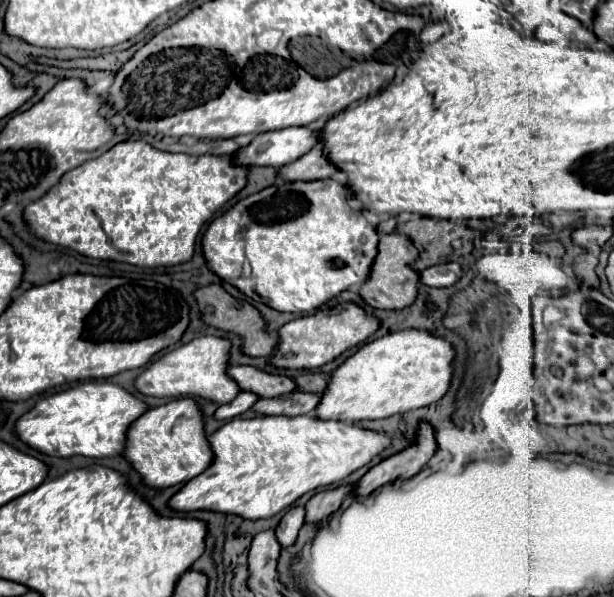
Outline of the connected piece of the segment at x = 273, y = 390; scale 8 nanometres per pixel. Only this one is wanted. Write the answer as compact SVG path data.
M241 365L241 367L229 367L227 375L241 387L241 391L255 393L263 399L267 397L279 397L285 393L295 391L295 383L285 375L271 375L263 373L255 367Z

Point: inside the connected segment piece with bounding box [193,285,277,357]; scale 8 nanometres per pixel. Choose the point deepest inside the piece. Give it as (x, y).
(218, 309)

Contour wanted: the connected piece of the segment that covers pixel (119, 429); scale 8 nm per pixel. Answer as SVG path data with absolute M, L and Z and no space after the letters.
M83 381L37 401L31 411L15 421L13 433L27 447L49 457L69 459L75 455L83 455L103 459L123 451L127 427L145 411L147 405L143 401L115 383Z

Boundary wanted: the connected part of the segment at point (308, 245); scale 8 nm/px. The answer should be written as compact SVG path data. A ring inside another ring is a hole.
M277 179L271 187L255 193L255 195L249 195L245 199L241 199L239 203L235 203L227 213L223 213L221 217L215 217L205 235L203 235L203 241L201 241L201 247L203 247L203 257L207 261L207 267L217 275L221 277L223 281L231 283L233 287L237 287L243 295L249 297L251 293L251 299L257 299L261 301L263 305L275 309L275 311L285 311L285 313L309 313L309 311L315 311L319 309L323 303L327 303L329 299L337 297L341 291L349 289L349 287L355 287L355 285L361 285L369 271L371 271L371 265L373 265L373 259L377 255L377 241L379 241L379 235L377 235L377 229L375 225L367 223L365 217L359 213L359 211L353 211L349 205L347 205L347 187L339 181L331 181L331 179L323 179L323 181L297 181L297 183L287 183L287 181L281 181Z

